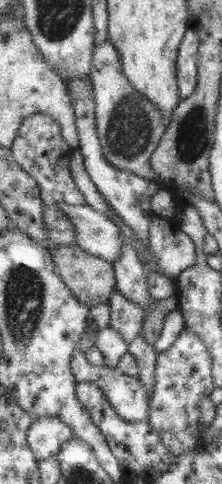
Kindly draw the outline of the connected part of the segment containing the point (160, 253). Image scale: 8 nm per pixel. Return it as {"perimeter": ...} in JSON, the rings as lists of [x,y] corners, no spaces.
{"perimeter":[[[152,214],[149,229],[149,246],[151,246],[151,252],[157,258],[157,265],[162,274],[169,276],[169,278],[175,278],[196,262],[194,241],[180,230],[178,223]]]}

